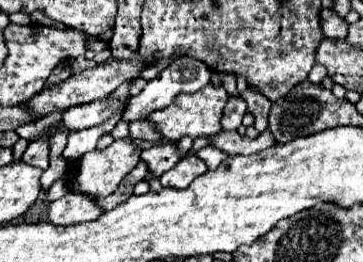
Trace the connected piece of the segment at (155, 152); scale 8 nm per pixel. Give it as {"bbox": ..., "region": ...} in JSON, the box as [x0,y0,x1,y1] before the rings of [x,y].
{"bbox":[141,143,179,181],"region":[[[165,143],[165,145],[153,145],[151,149],[141,151],[141,161],[147,165],[147,175],[145,181],[153,177],[161,177],[165,171],[169,171],[177,161],[179,161],[179,149],[175,143]]]}

